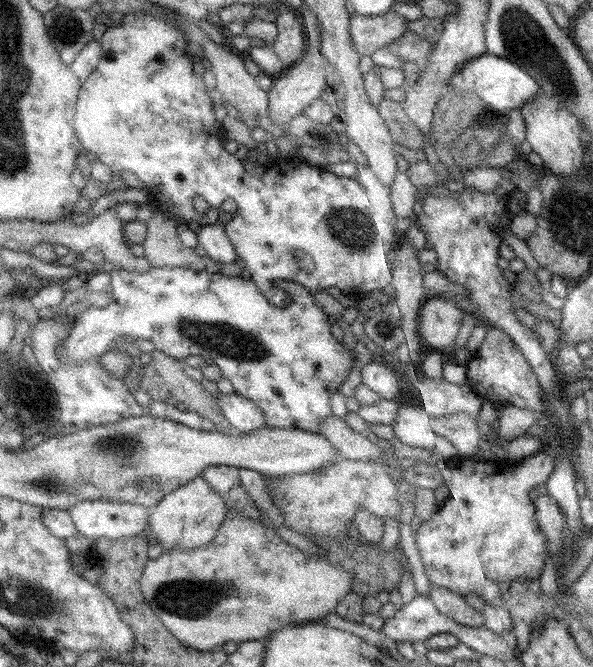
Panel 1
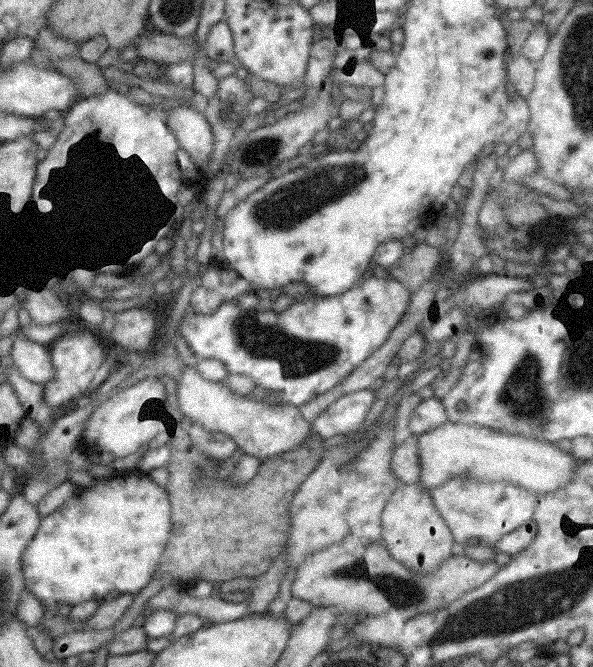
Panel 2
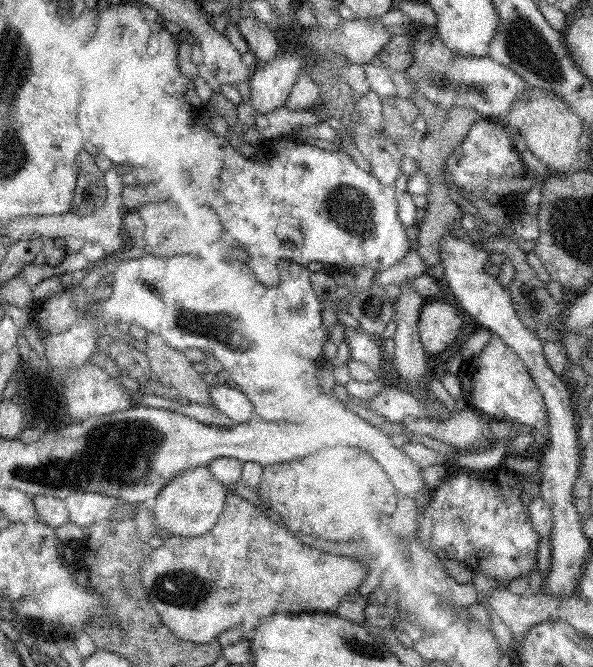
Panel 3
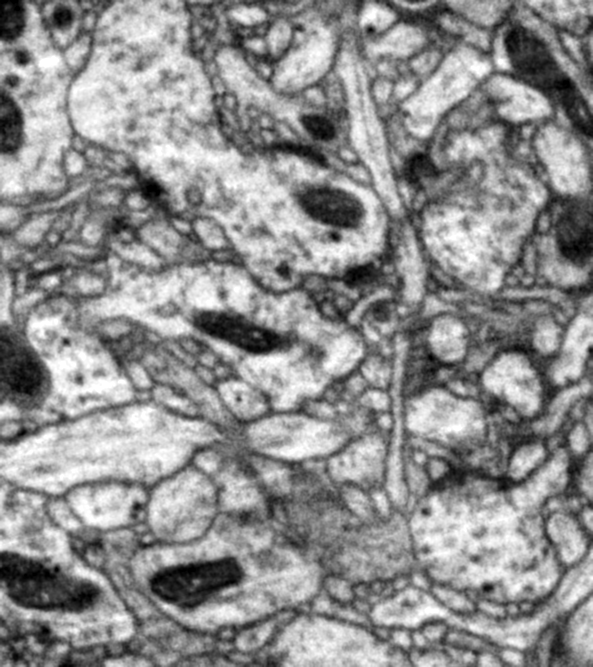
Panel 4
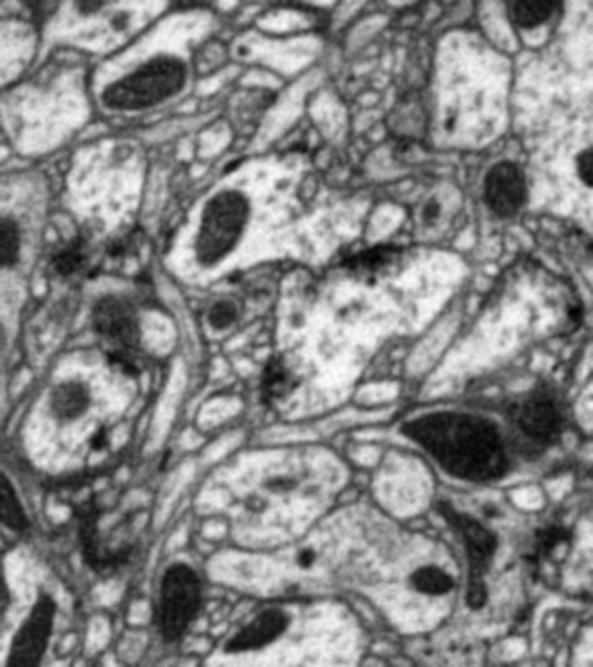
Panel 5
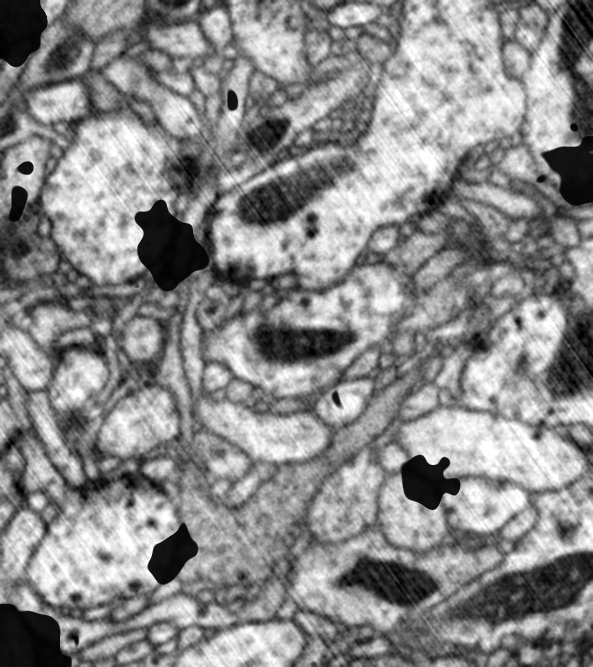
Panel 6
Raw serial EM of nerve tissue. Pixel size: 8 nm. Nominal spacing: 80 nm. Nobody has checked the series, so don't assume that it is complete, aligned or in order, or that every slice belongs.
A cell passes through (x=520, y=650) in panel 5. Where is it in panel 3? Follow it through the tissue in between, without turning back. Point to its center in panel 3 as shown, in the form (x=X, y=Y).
(x=106, y=666)

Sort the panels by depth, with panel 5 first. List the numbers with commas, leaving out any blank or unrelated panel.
5, 3, 1, 4, 6, 2

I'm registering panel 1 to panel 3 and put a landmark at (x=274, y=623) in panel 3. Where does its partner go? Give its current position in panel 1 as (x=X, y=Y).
(x=274, y=631)

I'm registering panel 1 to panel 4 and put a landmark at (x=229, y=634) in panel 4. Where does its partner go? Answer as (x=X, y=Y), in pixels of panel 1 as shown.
(x=234, y=649)

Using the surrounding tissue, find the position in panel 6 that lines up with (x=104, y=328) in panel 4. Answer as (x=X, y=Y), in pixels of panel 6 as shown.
(x=488, y=328)

